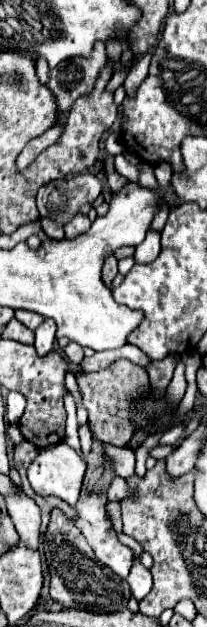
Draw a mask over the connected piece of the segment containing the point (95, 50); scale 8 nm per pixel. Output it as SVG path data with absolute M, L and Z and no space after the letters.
M102 41L94 43L90 57L74 57L74 59L62 61L54 69L48 67L44 57L36 59L40 79L48 77L44 83L50 87L50 91L54 93L54 97L58 101L58 109L62 111L62 121L64 121L66 113L70 111L72 103L80 95L90 93L94 89L94 81L96 81L100 69L104 67L106 59L108 57L106 57Z

